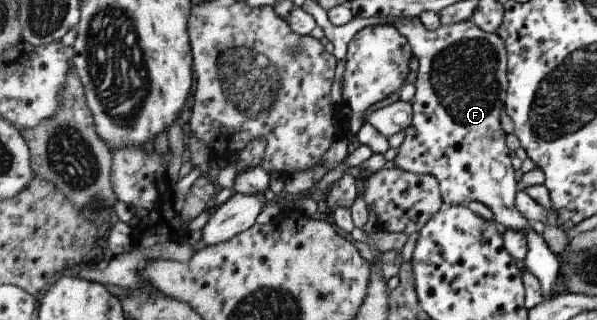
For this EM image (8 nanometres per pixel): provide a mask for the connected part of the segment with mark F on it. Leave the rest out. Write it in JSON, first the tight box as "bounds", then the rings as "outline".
{"bounds":[380,17,560,300],"outline":[[[380,17],[381,21],[391,21],[389,27],[397,29],[407,37],[412,55],[419,63],[417,80],[414,85],[416,92],[412,99],[413,117],[409,128],[405,130],[405,138],[398,147],[397,156],[393,159],[397,169],[416,174],[433,175],[439,182],[442,200],[453,205],[479,201],[491,209],[494,221],[501,229],[517,229],[527,237],[528,252],[525,256],[525,269],[533,273],[539,283],[545,300],[553,298],[553,285],[559,275],[560,257],[555,255],[545,238],[538,235],[530,226],[529,221],[515,207],[518,181],[515,170],[511,166],[510,150],[506,144],[506,133],[501,128],[501,109],[508,90],[507,63],[508,55],[505,42],[496,33],[489,33],[477,27],[467,19],[453,25],[440,25],[435,30],[428,30],[419,17]]]}

